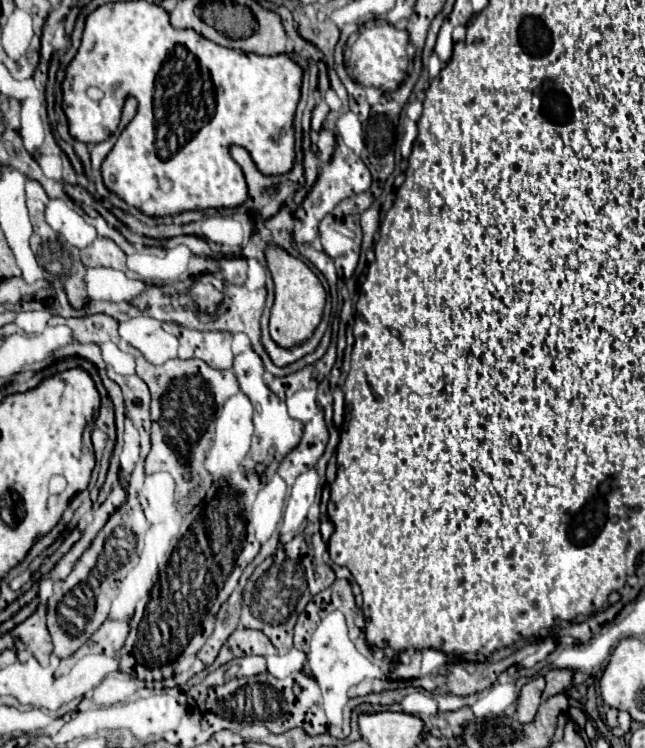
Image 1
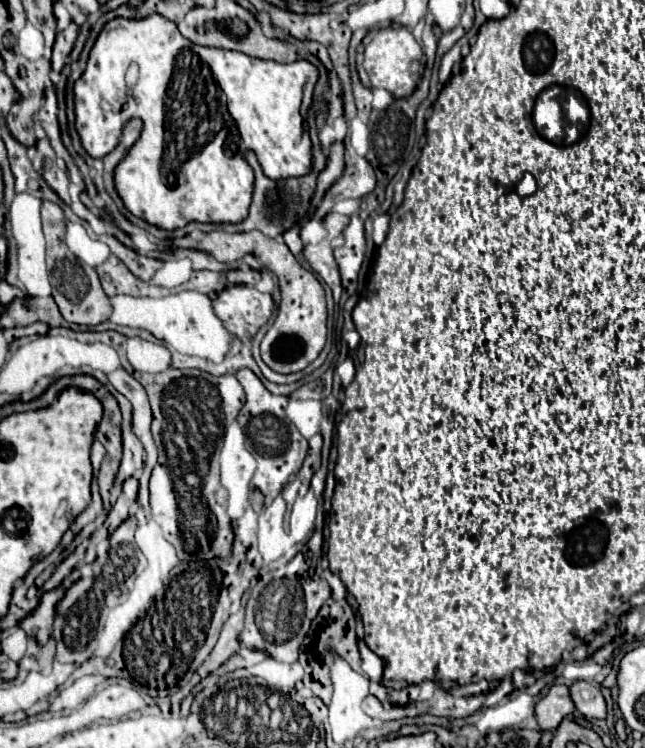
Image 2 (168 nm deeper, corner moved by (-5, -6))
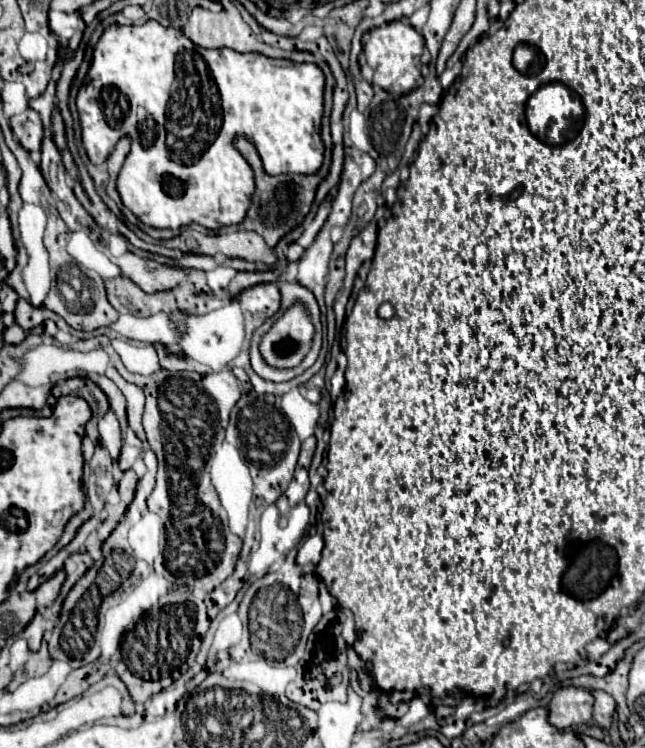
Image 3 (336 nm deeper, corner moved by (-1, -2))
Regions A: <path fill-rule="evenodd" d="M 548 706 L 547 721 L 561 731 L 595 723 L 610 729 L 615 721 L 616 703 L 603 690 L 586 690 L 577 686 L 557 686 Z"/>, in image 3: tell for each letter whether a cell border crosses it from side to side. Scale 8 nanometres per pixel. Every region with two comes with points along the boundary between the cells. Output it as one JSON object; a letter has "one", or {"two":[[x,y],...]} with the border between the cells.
{"A":{"two":[[590,691],[589,693],[593,699],[591,704],[593,722]]}}

